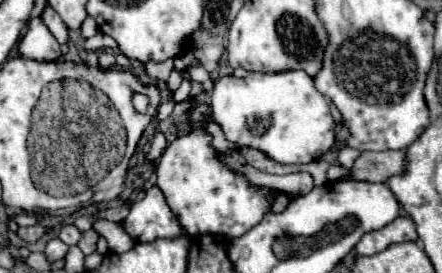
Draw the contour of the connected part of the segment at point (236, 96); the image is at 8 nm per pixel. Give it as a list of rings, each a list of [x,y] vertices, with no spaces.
[[[301,70],[219,78],[211,96],[211,118],[223,128],[227,140],[263,150],[281,164],[313,162],[335,144],[335,120],[329,104],[317,92],[313,78]]]

